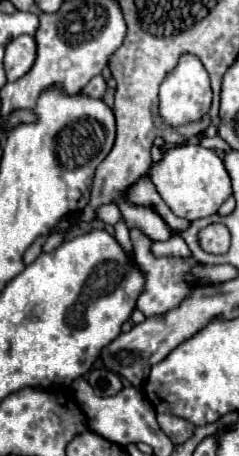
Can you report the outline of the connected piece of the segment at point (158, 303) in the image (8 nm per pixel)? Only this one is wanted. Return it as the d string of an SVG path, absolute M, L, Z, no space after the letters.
M132 229L130 231L130 237L132 237L132 243L134 243L134 261L136 261L136 267L142 271L144 275L144 289L142 293L138 295L136 299L136 307L146 315L146 317L152 317L152 315L160 315L160 313L168 313L170 309L174 309L176 305L180 305L180 301L184 297L188 297L190 293L190 287L196 283L196 279L190 275L190 267L196 265L198 261L194 257L190 259L176 259L176 257L154 257L150 253L150 245L152 241L148 237L144 237L140 231Z

